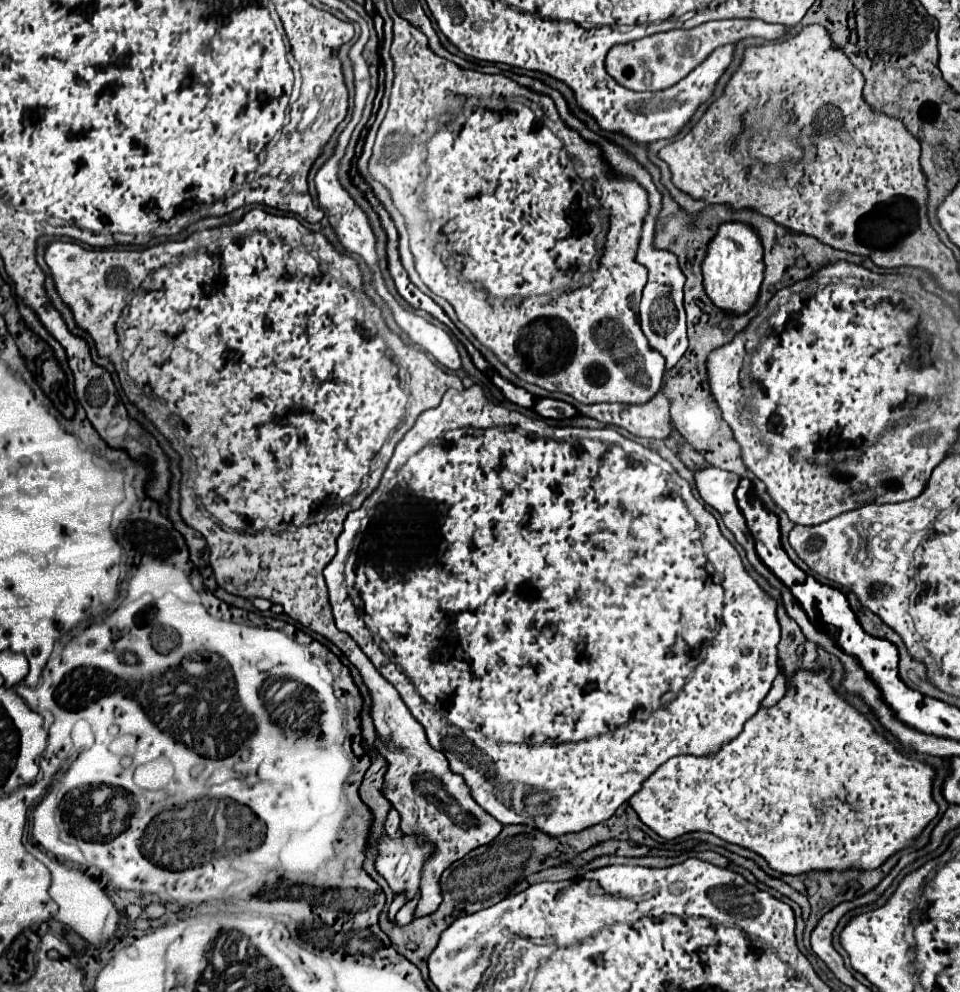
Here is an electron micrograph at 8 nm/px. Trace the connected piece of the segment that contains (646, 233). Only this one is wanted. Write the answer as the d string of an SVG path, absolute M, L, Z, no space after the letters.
M644 179L644 189L648 193L648 215L644 217L644 225L642 225L642 235L640 235L640 243L638 243L638 251L636 251L636 261L640 265L644 265L648 269L648 283L642 291L642 301L640 301L640 327L642 333L648 339L648 345L662 353L664 361L666 361L666 371L670 371L680 357L684 355L686 347L688 347L688 339L686 339L686 313L684 313L684 305L682 305L682 287L684 287L684 275L682 271L678 271L678 261L674 259L674 255L670 255L668 251L658 251L652 247L654 241L654 223L656 223L656 215L660 211L660 193L656 189L656 185L652 183L652 179Z

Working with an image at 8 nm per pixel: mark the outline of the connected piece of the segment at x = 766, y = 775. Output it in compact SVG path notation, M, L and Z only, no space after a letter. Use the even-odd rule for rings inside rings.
M798 669L788 681L786 695L776 705L772 705L768 709L760 707L758 713L752 719L746 721L744 731L736 739L726 743L716 753L710 753L710 755L704 755L704 757L682 755L682 757L668 759L662 767L658 767L658 771L654 771L654 775L650 775L642 783L642 787L628 799L628 803L636 811L640 821L646 827L650 827L654 833L658 833L662 839L670 841L670 839L676 839L684 833L692 833L692 831L712 833L712 835L716 835L716 837L720 837L728 843L740 845L744 849L750 849L754 853L762 855L766 859L766 863L770 865L770 869L774 869L782 875L804 875L804 873L810 873L810 871L848 871L848 869L872 871L872 869L878 869L894 853L910 847L920 837L924 827L938 815L938 805L932 799L934 777L936 777L936 769L932 765L922 763L918 759L912 759L912 757L904 755L902 751L898 751L886 737L876 733L874 725L852 703L848 703L842 695L836 693L836 689L830 685L830 669L822 669L822 671ZM848 799L858 801L860 813L854 813L850 809L850 805L846 803ZM824 803L830 805L830 809L826 813L820 813L820 811L814 809L814 807L820 807Z

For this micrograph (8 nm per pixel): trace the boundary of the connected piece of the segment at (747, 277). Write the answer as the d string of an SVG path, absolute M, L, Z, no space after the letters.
M724 223L718 229L718 235L708 245L708 253L702 263L704 289L710 301L726 315L744 315L758 301L760 285L764 279L762 263L762 245L752 227L742 223Z

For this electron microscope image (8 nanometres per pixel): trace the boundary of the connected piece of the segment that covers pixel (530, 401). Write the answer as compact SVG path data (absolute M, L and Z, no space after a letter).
M492 375L492 383L506 395L506 399L510 399L512 403L520 405L520 407L526 407L526 409L532 409L534 403L536 403L536 397L532 393L528 393L526 389L522 387L516 387L512 385L508 379L504 379L502 375Z

